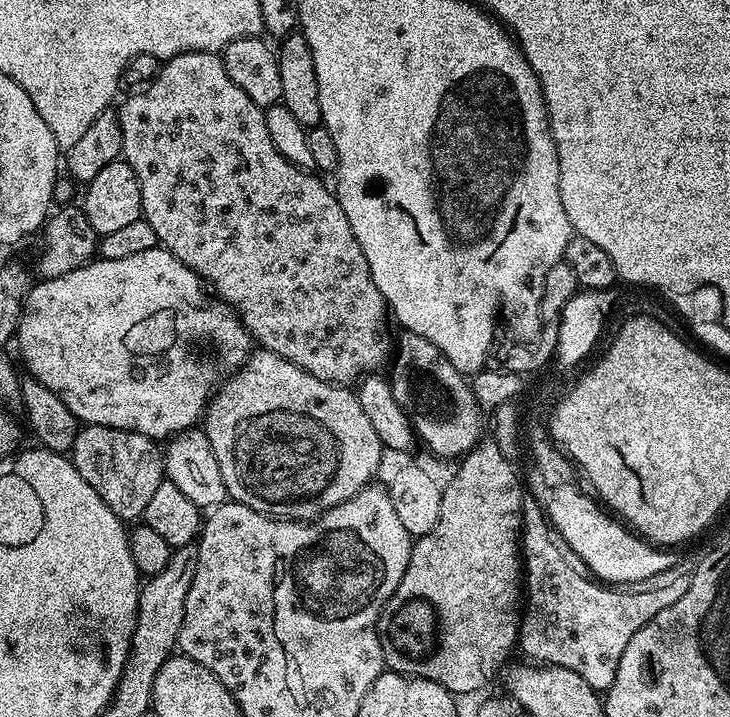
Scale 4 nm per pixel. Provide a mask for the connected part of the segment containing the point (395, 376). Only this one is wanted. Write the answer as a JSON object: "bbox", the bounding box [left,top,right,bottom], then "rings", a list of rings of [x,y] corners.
{"bbox":[390,331,486,458],"rings":[[[401,331],[399,335],[400,341],[397,344],[395,341],[395,352],[390,360],[390,369],[392,368],[390,383],[398,406],[402,406],[408,413],[408,420],[412,424],[417,441],[421,445],[424,443],[436,456],[456,456],[455,458],[467,456],[472,448],[481,443],[485,435],[484,424],[486,428],[486,416],[474,398],[471,383],[444,357],[438,346],[426,342],[426,338],[413,332]]]}

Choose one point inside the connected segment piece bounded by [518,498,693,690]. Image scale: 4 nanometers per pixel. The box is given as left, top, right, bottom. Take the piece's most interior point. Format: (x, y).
(570, 619)

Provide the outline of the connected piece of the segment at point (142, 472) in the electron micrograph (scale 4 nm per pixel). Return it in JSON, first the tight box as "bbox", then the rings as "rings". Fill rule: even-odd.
{"bbox":[70,424,166,522],"rings":[[[97,424],[81,427],[70,459],[78,474],[98,490],[98,498],[102,498],[117,518],[125,522],[136,522],[143,517],[154,490],[158,490],[160,481],[166,476],[164,457],[157,441],[137,432]]]}

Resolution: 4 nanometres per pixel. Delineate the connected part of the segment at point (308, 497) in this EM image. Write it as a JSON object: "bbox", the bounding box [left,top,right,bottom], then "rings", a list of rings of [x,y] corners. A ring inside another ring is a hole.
{"bbox":[202,350,386,520],"rings":[[[263,350],[253,351],[241,368],[236,369],[208,402],[208,407],[202,417],[202,431],[210,438],[210,446],[214,446],[214,454],[218,458],[218,470],[222,470],[222,482],[226,486],[229,497],[242,506],[250,506],[250,510],[258,510],[267,516],[286,520],[315,520],[323,512],[328,512],[335,504],[354,498],[362,489],[377,479],[376,471],[380,468],[380,455],[385,455],[386,449],[380,443],[378,434],[374,434],[374,426],[370,426],[370,418],[362,411],[360,399],[355,391],[339,384],[328,384],[310,375],[306,370],[294,366],[286,358],[273,352]]]}

